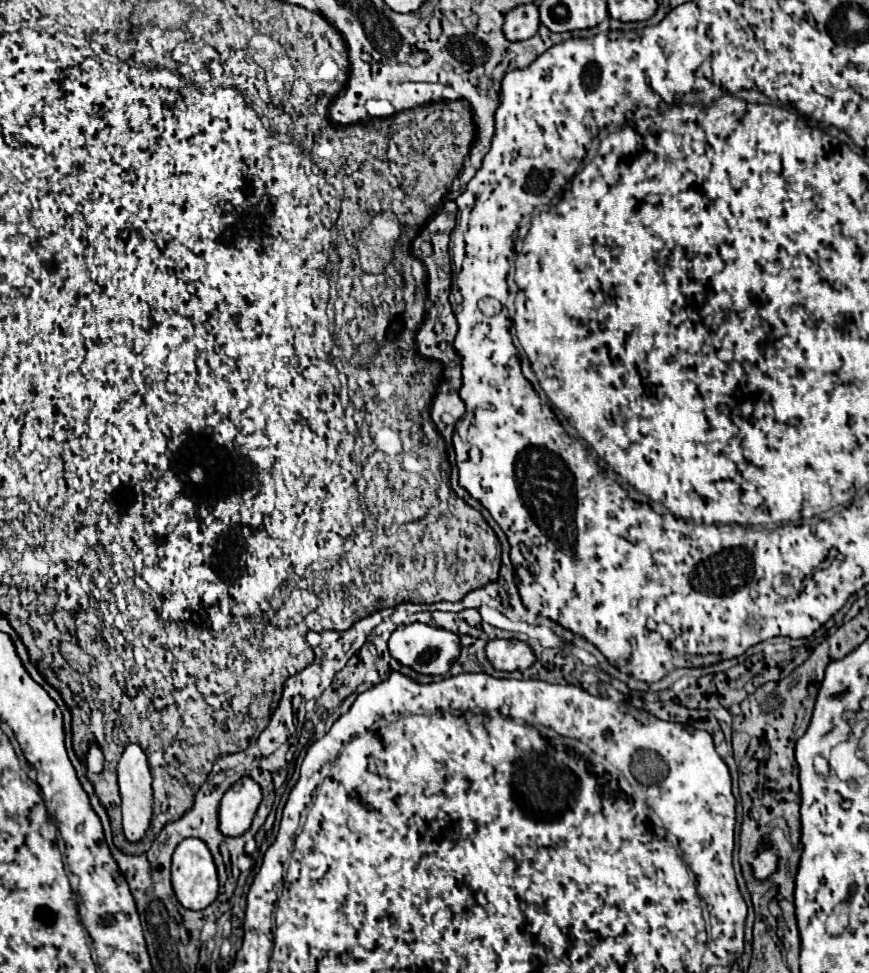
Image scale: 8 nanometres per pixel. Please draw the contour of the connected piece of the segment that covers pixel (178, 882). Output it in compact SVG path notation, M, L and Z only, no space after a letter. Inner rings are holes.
M200 838L182 840L172 856L172 886L178 902L190 910L204 910L218 896L218 874L208 846Z

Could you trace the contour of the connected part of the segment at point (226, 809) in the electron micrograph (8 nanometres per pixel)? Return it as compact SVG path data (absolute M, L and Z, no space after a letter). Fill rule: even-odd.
M244 776L232 784L220 802L220 830L224 836L244 834L250 828L260 802L262 790L254 778Z

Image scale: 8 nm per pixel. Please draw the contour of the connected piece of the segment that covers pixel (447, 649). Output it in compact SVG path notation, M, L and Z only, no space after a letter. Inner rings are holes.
M414 622L414 624L404 626L402 630L392 632L388 648L390 648L392 658L396 658L400 664L410 666L420 674L440 676L440 674L446 674L452 668L452 664L458 660L458 656L460 656L460 638L458 638L458 634L454 634L450 630Z

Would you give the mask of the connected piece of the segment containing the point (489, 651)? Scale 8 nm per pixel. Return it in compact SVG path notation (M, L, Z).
M490 640L486 646L486 656L496 670L526 670L534 664L536 656L526 642L520 640Z

